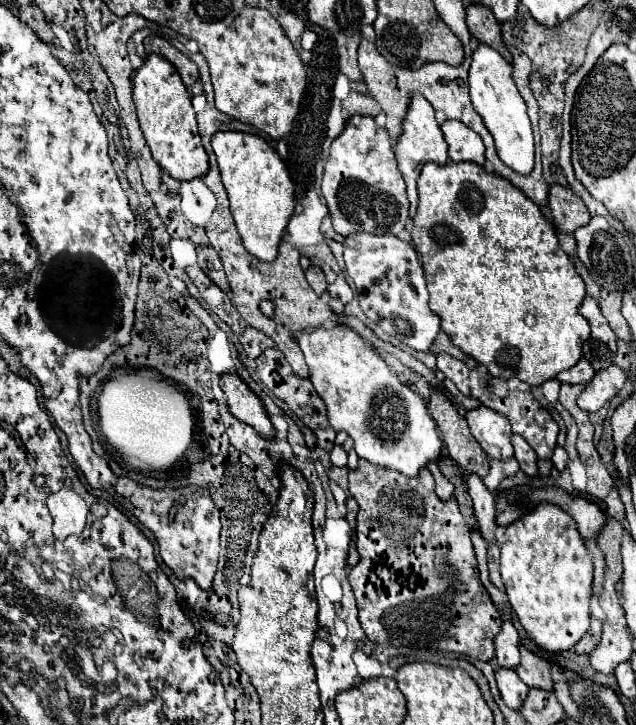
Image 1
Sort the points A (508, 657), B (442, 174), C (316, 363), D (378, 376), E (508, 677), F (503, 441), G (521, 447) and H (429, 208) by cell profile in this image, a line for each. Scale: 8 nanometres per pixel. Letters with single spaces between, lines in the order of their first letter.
A
B H
C D
E
F
G

